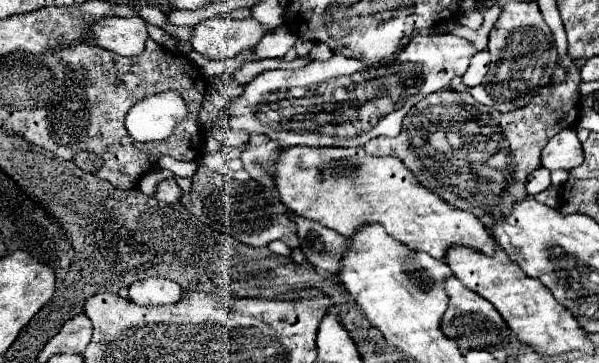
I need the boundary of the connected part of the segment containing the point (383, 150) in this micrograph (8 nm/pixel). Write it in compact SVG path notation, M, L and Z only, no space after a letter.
M576 66L568 68L568 76L564 82L550 82L536 94L528 106L518 108L514 112L502 114L494 110L492 106L478 104L468 92L456 92L446 90L446 104L442 106L426 106L422 110L410 110L402 122L402 130L396 138L378 136L366 142L362 148L366 154L372 156L396 156L404 162L404 166L420 180L424 188L444 198L454 208L462 208L466 212L476 214L478 220L484 222L484 226L490 230L494 222L502 222L506 214L514 208L514 202L528 196L524 184L526 176L540 168L540 152L546 146L546 142L558 134L564 128L570 128L578 122L580 114L580 96L578 96L578 84L580 84L580 72Z

